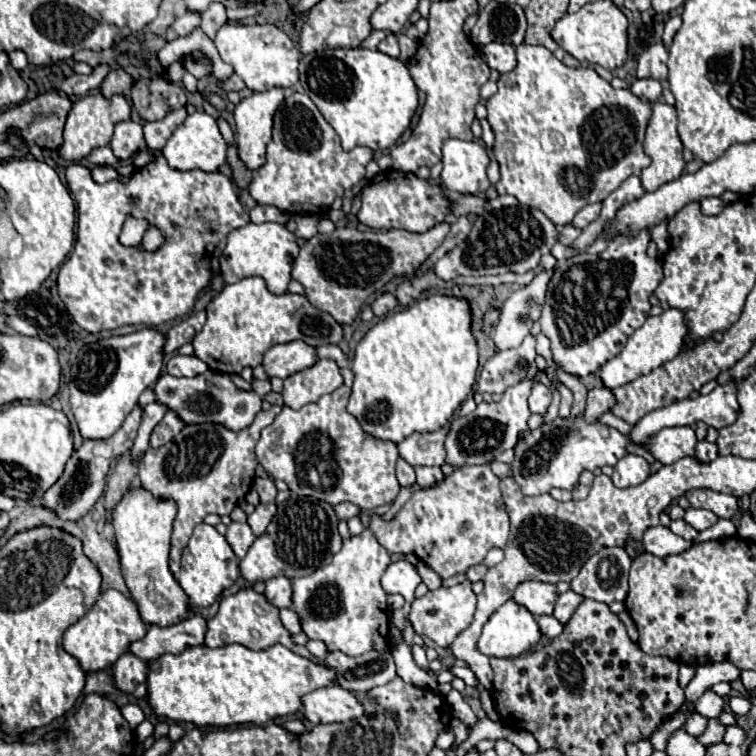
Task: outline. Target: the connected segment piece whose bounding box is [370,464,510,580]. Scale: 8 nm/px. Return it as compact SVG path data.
M484 464L454 470L440 484L414 492L394 520L384 522L374 514L370 526L388 552L416 554L446 580L480 564L490 548L504 548L510 518L502 502L500 478Z

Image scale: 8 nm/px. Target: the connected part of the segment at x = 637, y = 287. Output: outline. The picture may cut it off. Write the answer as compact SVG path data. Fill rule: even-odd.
M640 230L640 234L616 234L616 238L610 238L608 248L602 254L588 254L580 252L564 262L558 264L554 270L554 276L548 284L546 304L542 308L540 324L542 332L550 338L550 350L552 360L556 368L562 368L568 374L592 374L596 372L604 362L608 362L612 356L616 356L630 334L638 330L650 312L650 294L656 290L656 286L662 282L662 266L658 260L648 258L646 248L650 242L650 232Z

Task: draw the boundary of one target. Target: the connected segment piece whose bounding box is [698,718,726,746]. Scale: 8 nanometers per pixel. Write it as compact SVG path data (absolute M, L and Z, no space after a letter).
M712 718L712 720L708 722L708 728L704 730L704 734L698 736L698 742L704 744L704 746L722 742L722 738L724 738L724 730L726 730L726 726L722 726L716 718Z

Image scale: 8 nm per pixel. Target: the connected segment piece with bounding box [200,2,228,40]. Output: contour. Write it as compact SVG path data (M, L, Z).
M214 2L214 4L208 6L206 12L202 12L202 26L200 28L204 30L204 34L208 34L208 38L214 40L216 30L220 30L220 26L224 26L226 22L228 22L226 8L222 4Z

